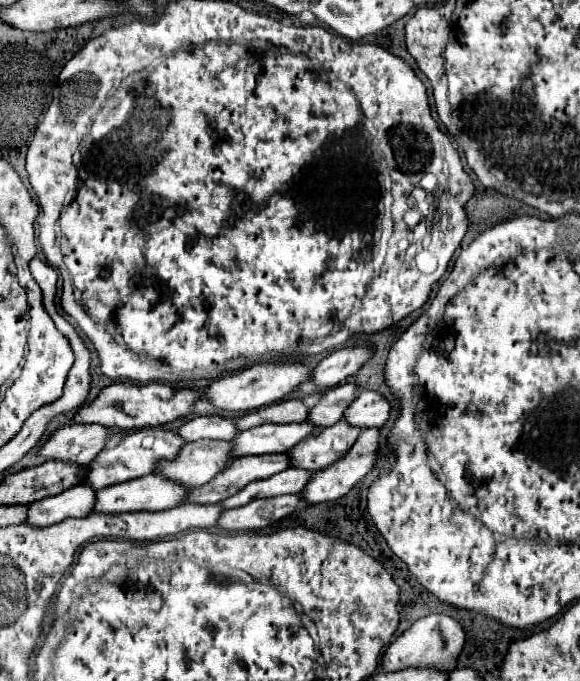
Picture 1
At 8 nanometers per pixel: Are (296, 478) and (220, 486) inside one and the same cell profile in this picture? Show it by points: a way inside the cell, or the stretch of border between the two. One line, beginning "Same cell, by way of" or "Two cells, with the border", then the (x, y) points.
Two cells, with the border (221, 503), (253, 481), (269, 479), (269, 477), (282, 473), (285, 469), (290, 469), (292, 466)

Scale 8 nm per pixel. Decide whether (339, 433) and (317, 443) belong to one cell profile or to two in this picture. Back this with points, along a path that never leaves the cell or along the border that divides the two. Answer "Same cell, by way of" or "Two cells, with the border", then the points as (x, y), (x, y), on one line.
Same cell, by way of (328, 438)

